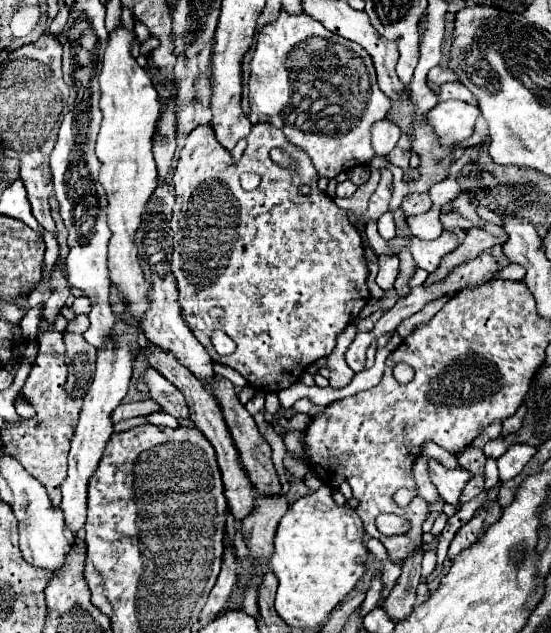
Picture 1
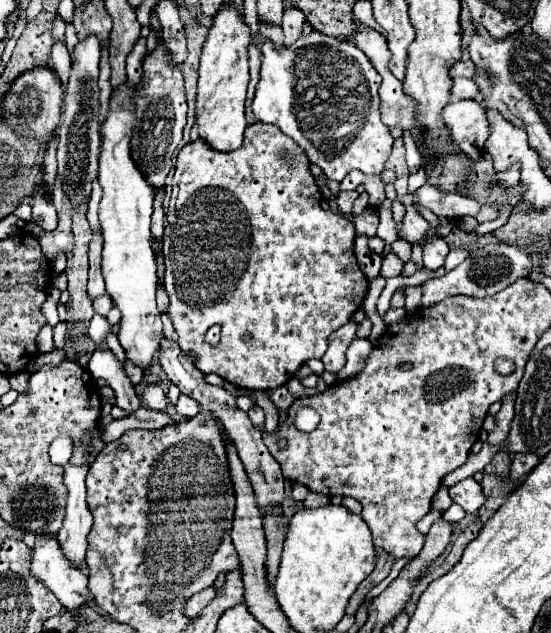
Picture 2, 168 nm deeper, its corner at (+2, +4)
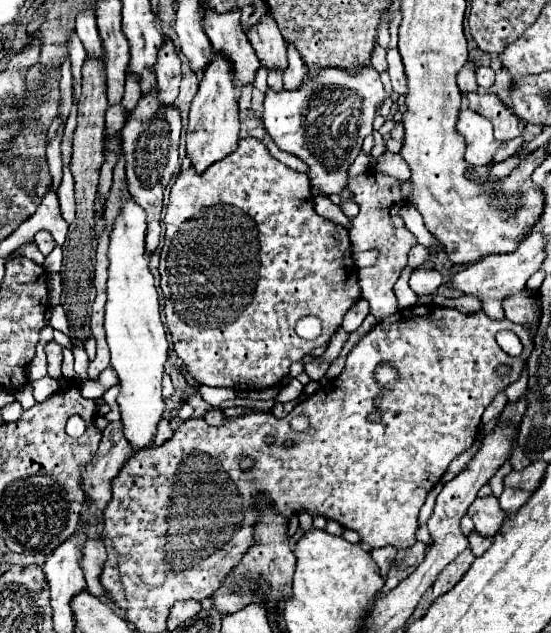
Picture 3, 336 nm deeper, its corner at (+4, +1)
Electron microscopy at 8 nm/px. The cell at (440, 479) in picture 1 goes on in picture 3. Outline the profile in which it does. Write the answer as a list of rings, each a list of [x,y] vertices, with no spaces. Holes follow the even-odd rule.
[[[477,497],[469,509],[467,509],[467,515],[473,519],[475,523],[475,529],[485,535],[485,537],[493,537],[493,533],[497,533],[497,529],[501,527],[501,523],[507,519],[505,511],[499,507],[499,501],[497,497]]]

